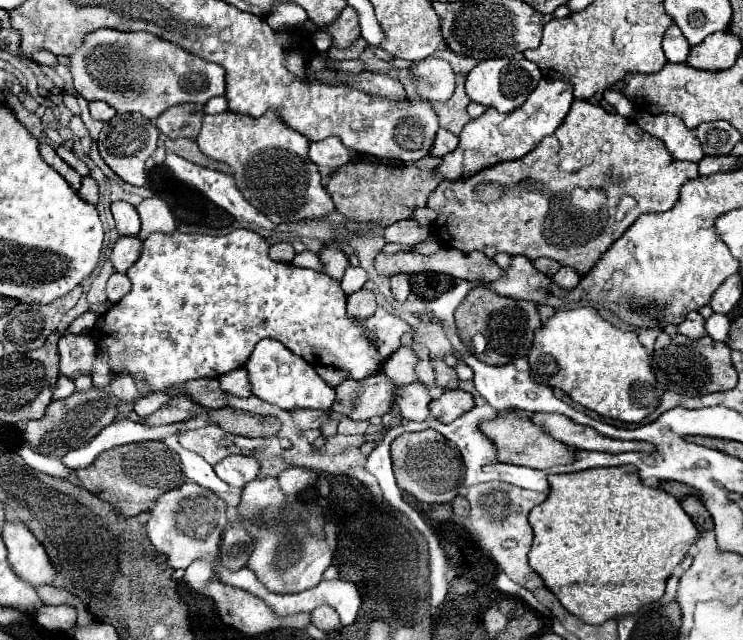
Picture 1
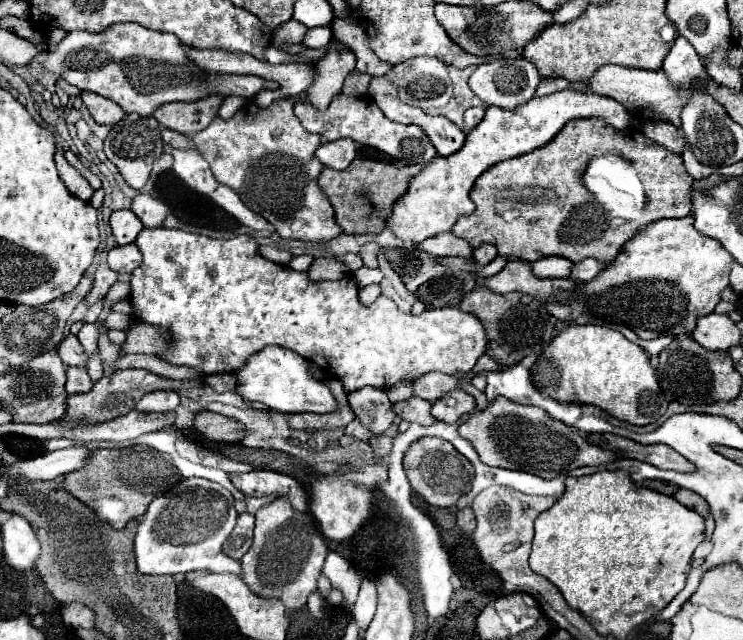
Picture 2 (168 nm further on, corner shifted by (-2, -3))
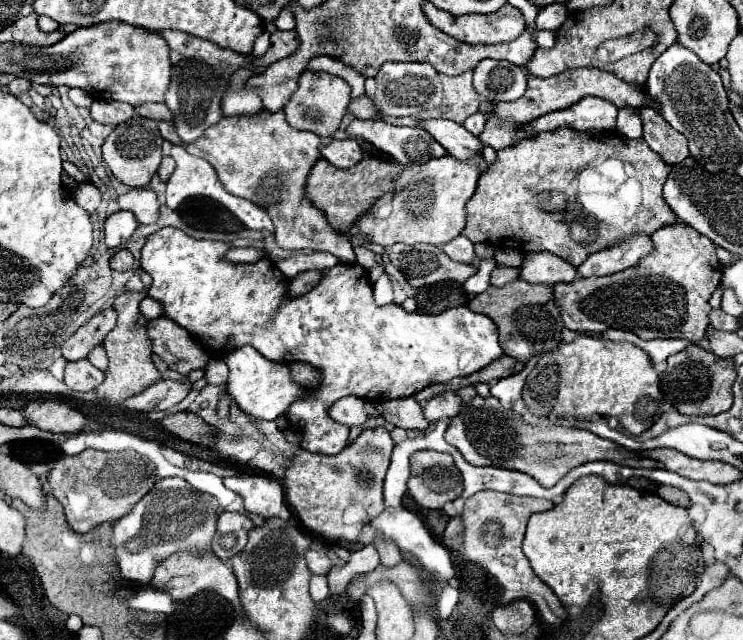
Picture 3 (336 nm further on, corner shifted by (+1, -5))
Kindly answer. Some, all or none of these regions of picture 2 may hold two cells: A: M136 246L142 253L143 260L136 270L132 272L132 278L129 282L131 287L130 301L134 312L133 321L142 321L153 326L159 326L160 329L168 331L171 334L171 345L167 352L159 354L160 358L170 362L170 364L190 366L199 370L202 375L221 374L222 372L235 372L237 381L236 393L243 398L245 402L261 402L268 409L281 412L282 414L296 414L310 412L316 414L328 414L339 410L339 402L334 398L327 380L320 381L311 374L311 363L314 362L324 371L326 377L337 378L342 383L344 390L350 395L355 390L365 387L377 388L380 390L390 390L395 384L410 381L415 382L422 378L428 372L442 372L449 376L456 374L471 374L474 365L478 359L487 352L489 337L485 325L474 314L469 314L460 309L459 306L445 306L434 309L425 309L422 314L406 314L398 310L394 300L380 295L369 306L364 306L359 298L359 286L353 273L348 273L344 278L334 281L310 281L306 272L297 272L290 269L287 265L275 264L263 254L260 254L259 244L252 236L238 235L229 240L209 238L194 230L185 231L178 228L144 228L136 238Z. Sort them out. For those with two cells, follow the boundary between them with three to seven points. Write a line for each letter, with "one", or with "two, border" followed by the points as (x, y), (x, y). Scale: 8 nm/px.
A: two, border (310, 363), (291, 349), (279, 345), (270, 345), (252, 353), (236, 372)

